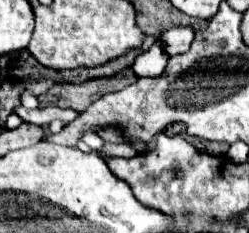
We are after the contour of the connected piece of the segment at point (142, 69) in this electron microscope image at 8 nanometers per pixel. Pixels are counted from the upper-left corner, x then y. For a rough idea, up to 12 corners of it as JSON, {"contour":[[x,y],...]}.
{"contour":[[160,43],[136,57],[132,69],[138,77],[162,75],[166,51]]}

